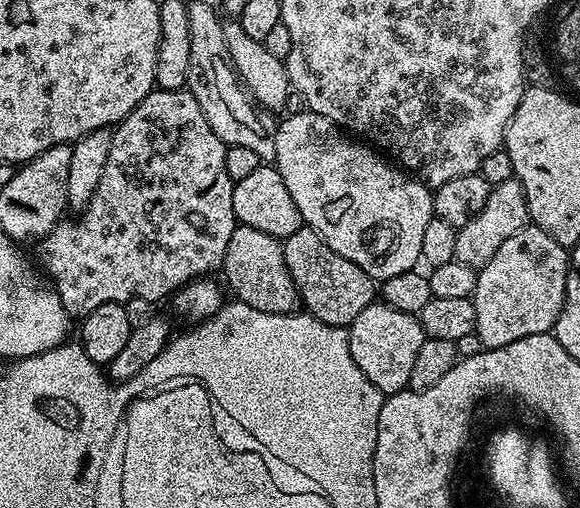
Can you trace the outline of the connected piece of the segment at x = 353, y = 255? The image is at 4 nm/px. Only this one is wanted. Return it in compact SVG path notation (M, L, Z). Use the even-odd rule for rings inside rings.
M300 112L278 124L275 167L299 207L302 222L314 229L331 251L351 259L355 267L363 267L374 282L410 272L413 264L421 261L425 222L434 216L429 186L354 139L331 119Z

